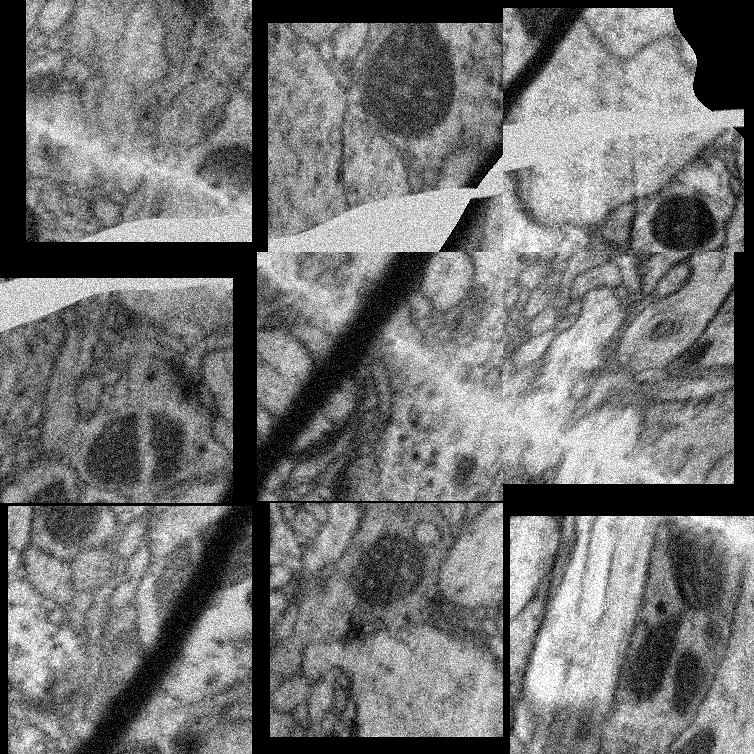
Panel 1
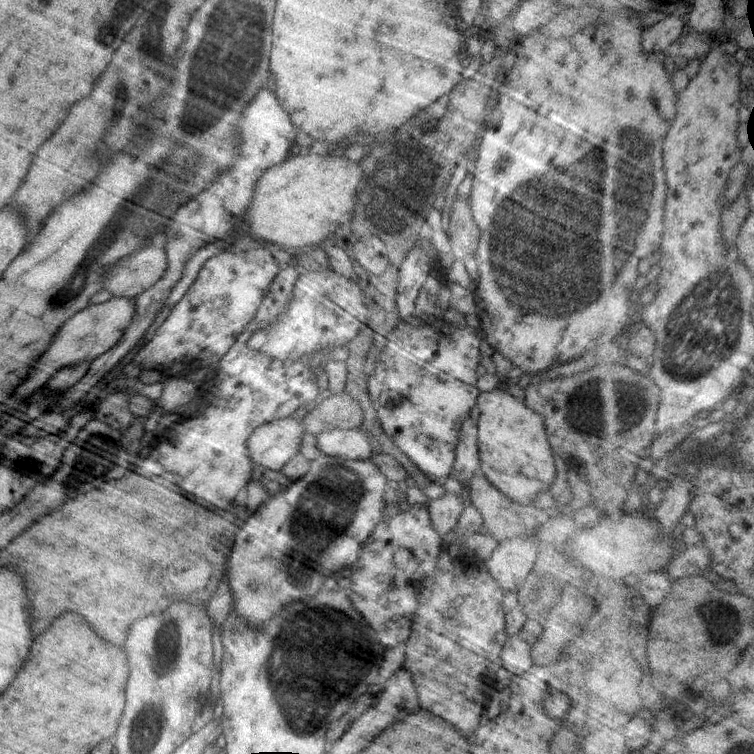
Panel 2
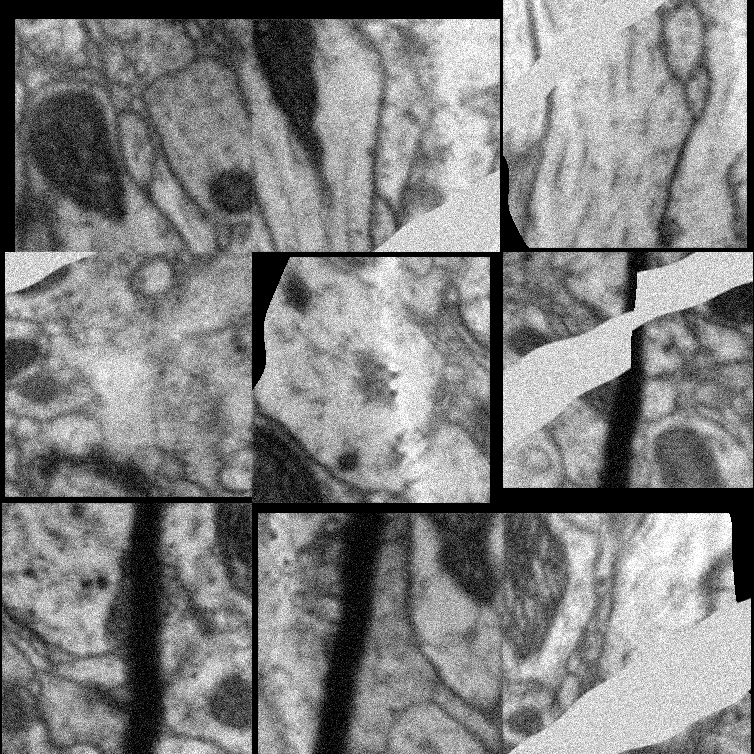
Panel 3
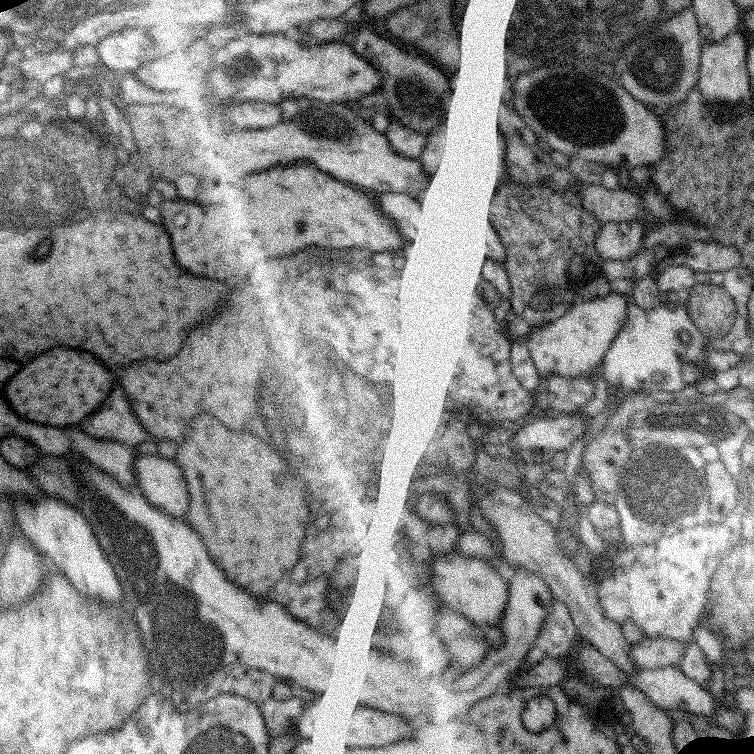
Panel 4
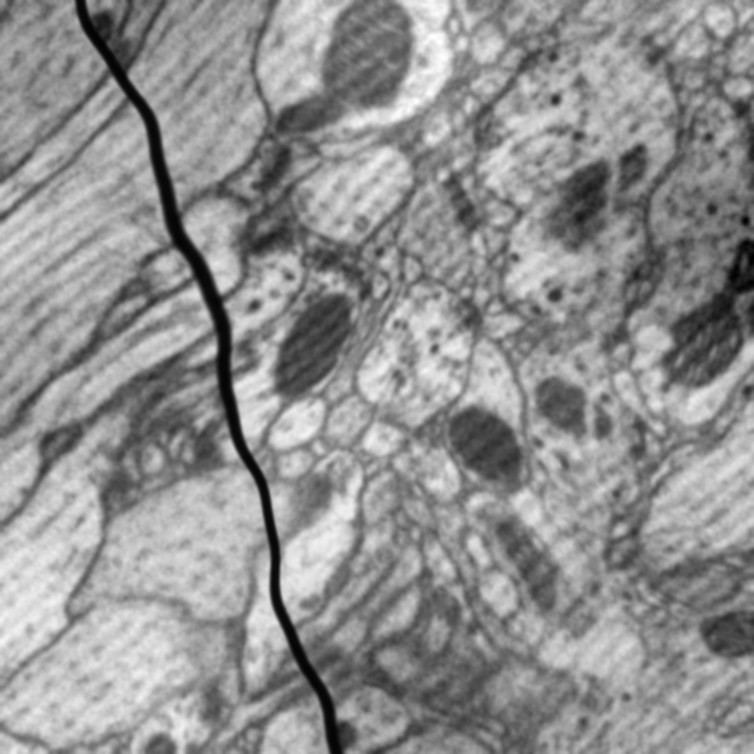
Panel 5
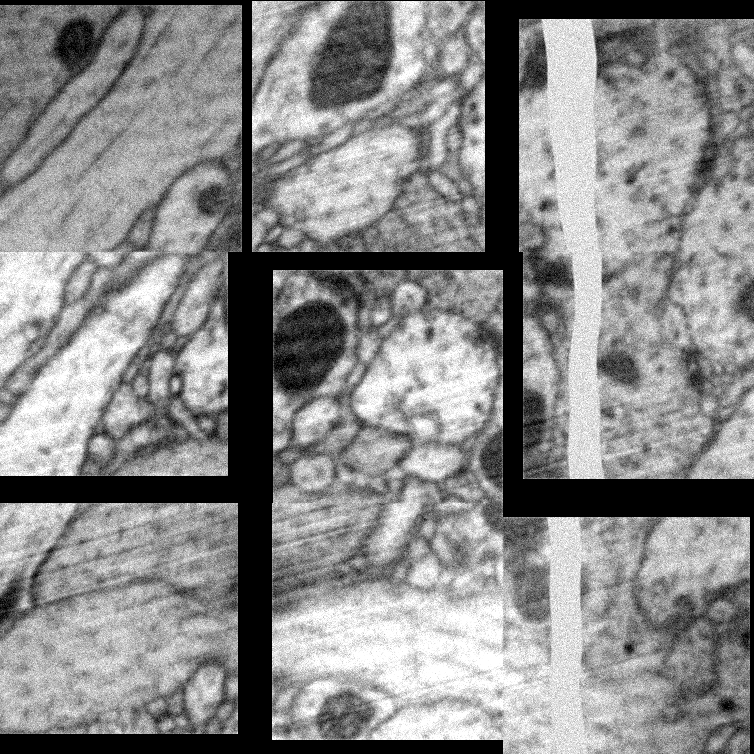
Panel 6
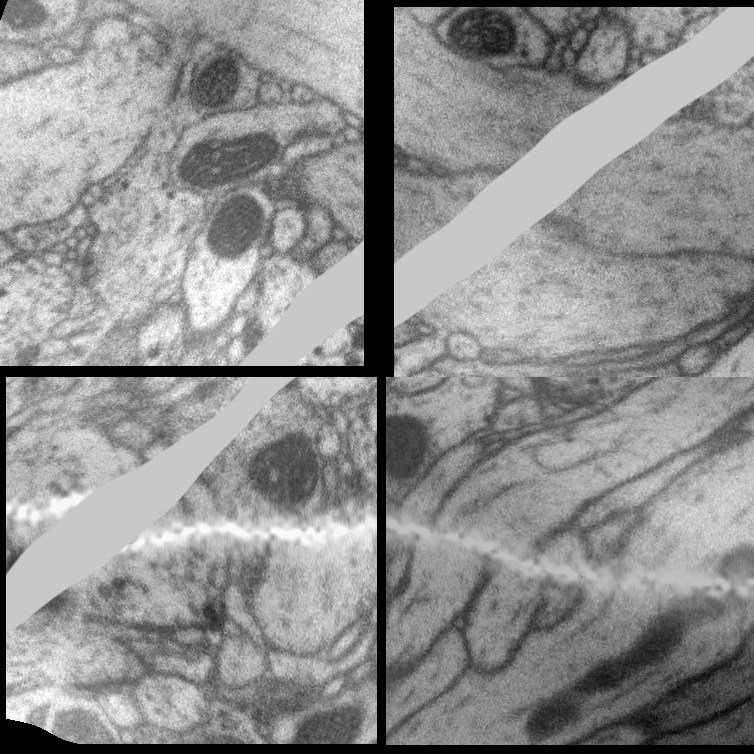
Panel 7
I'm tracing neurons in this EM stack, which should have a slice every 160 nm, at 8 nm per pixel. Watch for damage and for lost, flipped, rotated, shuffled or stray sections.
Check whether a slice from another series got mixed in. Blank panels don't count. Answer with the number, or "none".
4

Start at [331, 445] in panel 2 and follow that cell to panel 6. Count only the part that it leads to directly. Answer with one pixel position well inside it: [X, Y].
[434, 463]

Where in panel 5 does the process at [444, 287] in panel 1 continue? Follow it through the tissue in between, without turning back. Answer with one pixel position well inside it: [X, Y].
[298, 424]

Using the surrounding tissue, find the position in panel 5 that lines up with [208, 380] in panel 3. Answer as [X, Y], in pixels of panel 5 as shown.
[598, 618]

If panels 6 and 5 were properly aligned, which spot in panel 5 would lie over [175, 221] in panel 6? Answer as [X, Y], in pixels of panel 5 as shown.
[204, 224]

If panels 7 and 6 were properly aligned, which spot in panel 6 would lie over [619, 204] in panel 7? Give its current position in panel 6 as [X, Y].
[191, 618]

